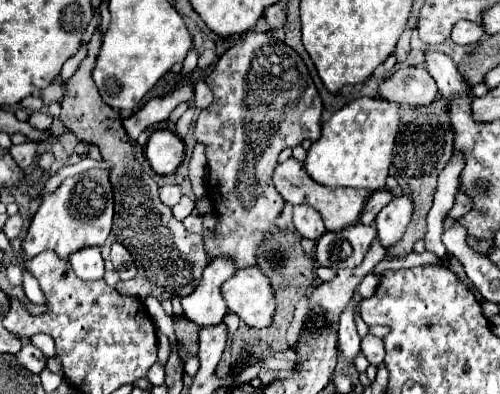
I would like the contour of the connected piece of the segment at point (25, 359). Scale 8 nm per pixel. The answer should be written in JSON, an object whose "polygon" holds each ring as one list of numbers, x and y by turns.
{"polygon":[[32,344,22,346,20,352,16,354,16,360,18,360,20,366,24,366,32,374,40,374,46,368,46,360,44,360,42,352,36,346,32,346]]}

